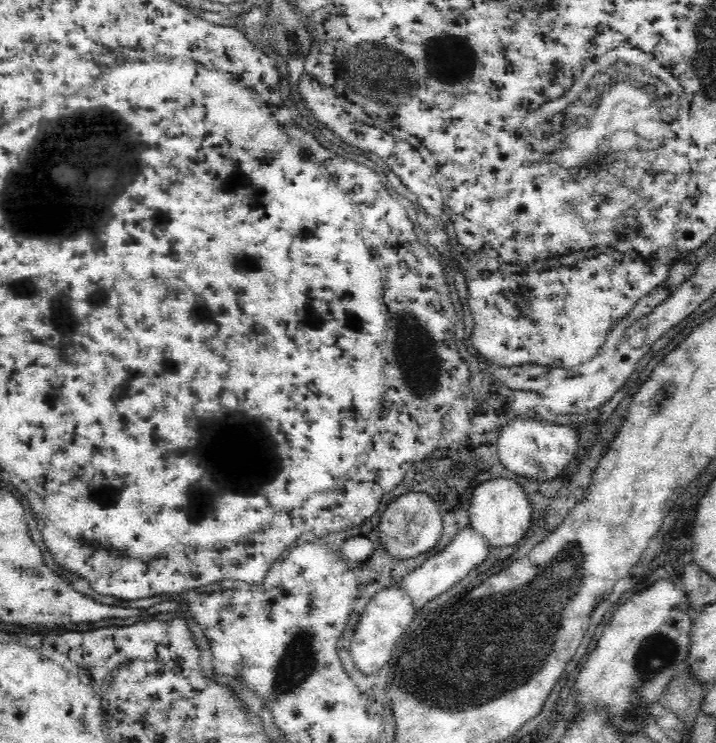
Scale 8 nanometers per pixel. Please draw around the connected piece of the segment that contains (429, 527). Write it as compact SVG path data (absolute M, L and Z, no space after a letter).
M406 492L398 496L386 510L383 522L380 530L382 540L388 546L388 550L398 554L400 558L414 558L428 552L442 540L444 532L440 506L434 502L434 498L428 492Z

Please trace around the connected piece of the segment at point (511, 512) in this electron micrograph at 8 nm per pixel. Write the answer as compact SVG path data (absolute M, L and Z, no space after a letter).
M494 476L482 486L478 486L478 490L474 490L470 516L472 516L471 524L474 530L488 537L492 545L496 547L512 546L528 532L532 525L532 501L530 501L530 495L524 484L512 478Z

